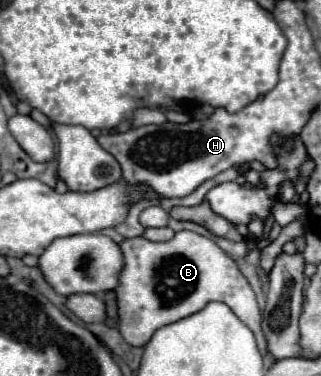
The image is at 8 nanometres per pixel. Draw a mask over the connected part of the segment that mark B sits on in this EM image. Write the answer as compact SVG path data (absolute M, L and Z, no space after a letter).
M179 231L173 239L163 243L153 243L143 237L123 239L119 249L123 253L123 267L119 271L115 295L119 333L129 345L143 347L159 327L201 311L209 301L221 301L255 333L257 345L261 353L265 353L265 341L259 329L261 313L255 293L241 275L237 263L219 249L217 243L193 231Z

